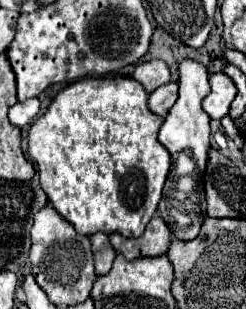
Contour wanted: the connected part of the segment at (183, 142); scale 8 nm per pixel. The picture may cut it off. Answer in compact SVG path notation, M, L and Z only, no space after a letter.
M183 61L179 67L179 99L173 105L173 111L165 117L161 131L159 131L159 141L161 145L171 153L171 159L175 161L181 151L191 155L197 165L207 165L209 159L209 149L211 149L211 133L209 133L209 115L203 111L201 101L203 97L209 95L209 73L207 69L197 63L197 61Z

